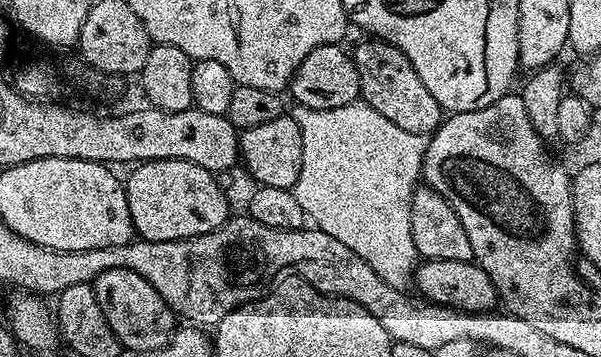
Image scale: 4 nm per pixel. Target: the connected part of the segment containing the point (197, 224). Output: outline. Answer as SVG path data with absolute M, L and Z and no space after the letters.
M183 159L142 161L132 166L133 174L124 178L127 207L133 220L134 234L143 241L178 241L207 235L231 216L227 193L219 187L216 176L195 163Z

